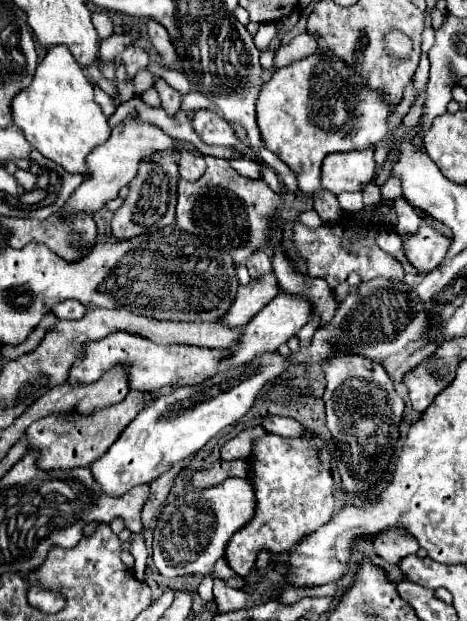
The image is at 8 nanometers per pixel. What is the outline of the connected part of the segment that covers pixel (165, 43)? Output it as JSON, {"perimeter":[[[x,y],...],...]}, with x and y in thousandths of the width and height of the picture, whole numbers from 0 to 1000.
{"perimeter":[[[323,31],[315,37],[315,56],[319,56],[328,76],[336,79],[336,85],[349,92],[353,108],[370,108],[379,101],[379,85],[375,85],[375,76],[366,72],[366,63],[362,63],[353,43]]]}

